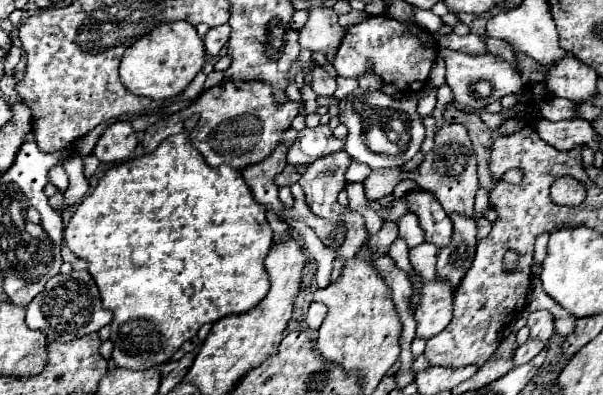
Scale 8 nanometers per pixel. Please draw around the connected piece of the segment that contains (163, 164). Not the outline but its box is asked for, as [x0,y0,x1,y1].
[65,133,273,369]

